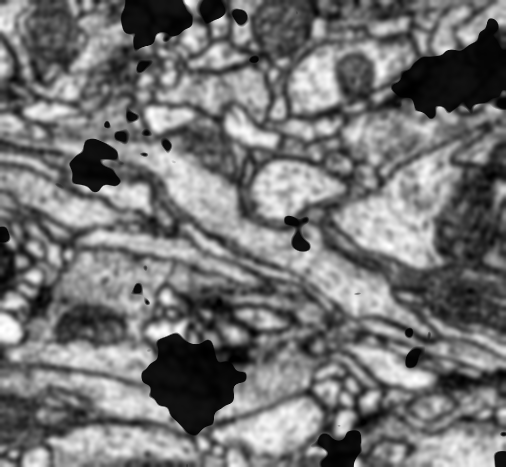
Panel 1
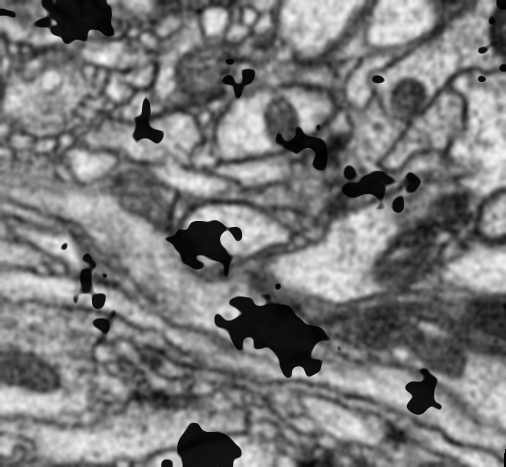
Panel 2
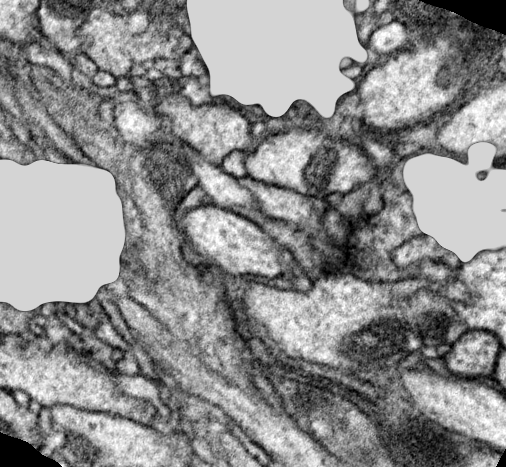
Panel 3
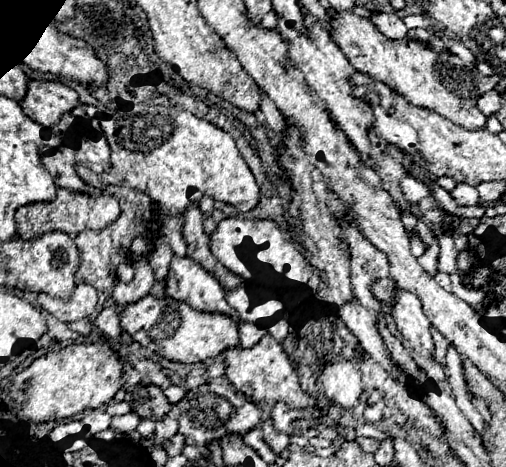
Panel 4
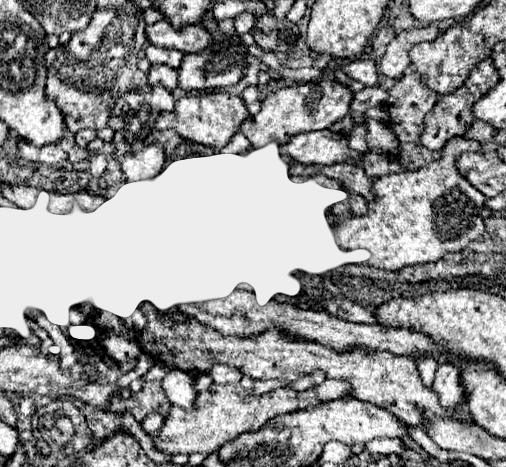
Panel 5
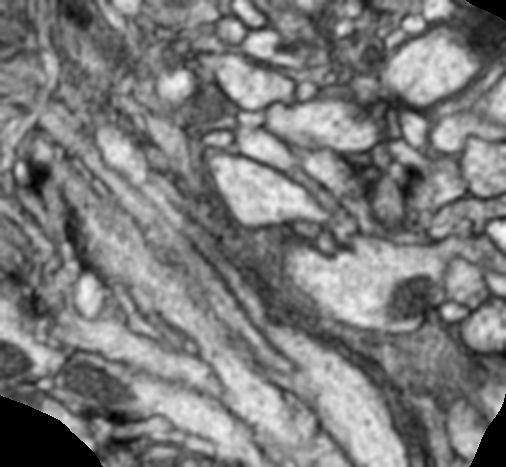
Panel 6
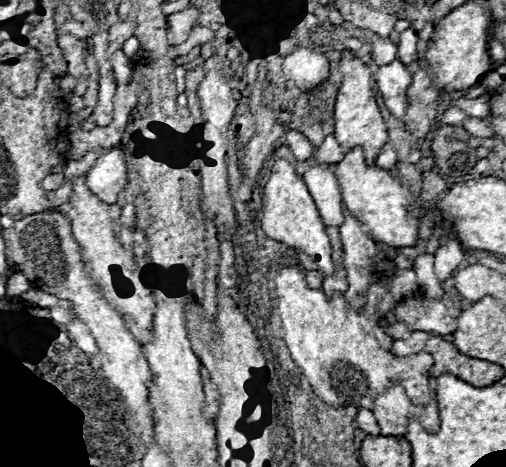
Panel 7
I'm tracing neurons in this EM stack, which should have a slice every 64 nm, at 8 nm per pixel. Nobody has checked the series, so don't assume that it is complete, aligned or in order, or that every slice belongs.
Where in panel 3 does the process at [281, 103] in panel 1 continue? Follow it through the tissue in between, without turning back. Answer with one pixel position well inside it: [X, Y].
[233, 164]

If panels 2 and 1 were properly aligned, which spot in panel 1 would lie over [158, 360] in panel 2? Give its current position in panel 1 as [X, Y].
[222, 302]

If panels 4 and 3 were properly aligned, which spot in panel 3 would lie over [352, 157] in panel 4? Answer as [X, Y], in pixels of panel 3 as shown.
[169, 353]

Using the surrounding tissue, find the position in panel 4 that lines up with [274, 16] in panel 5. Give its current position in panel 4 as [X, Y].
[140, 418]

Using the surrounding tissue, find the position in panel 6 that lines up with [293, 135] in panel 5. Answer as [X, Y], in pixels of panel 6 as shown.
[307, 138]

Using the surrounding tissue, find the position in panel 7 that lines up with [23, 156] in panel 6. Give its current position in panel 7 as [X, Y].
[141, 35]

